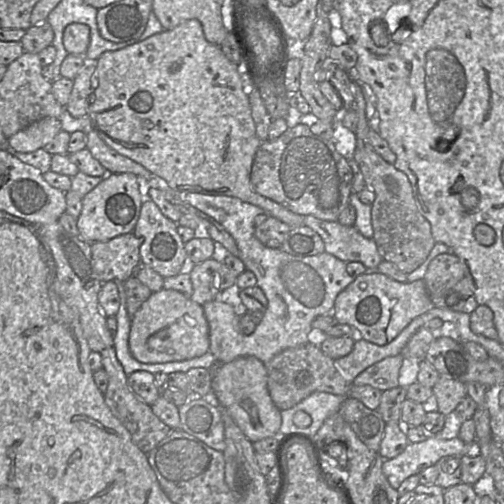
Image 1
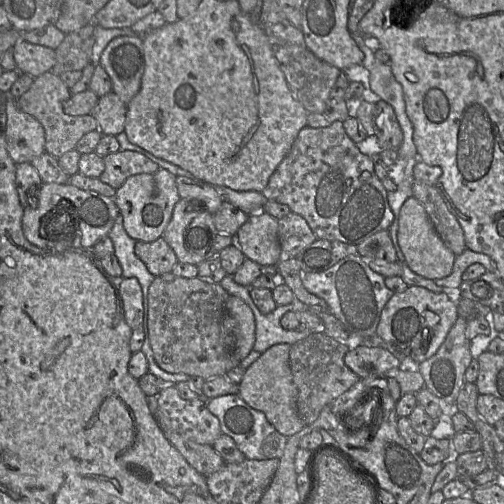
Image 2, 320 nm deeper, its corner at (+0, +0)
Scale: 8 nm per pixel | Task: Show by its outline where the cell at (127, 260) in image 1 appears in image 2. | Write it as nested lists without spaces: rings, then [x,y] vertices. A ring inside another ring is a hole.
[[[162,237],[152,242],[136,241],[134,250],[155,277],[171,273],[178,262],[175,252]]]

